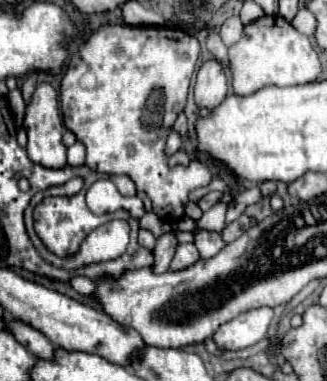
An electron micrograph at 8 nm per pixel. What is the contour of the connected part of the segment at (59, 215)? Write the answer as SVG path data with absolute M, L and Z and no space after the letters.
M85 185L78 195L74 195L74 197L46 197L34 209L34 229L36 229L38 237L46 243L46 247L52 253L56 253L58 257L66 257L66 255L74 253L78 249L80 241L90 231L94 231L102 224L102 221L110 221L110 215L114 215L114 213L108 213L108 215L97 217L97 215L92 213L85 201L87 188Z

